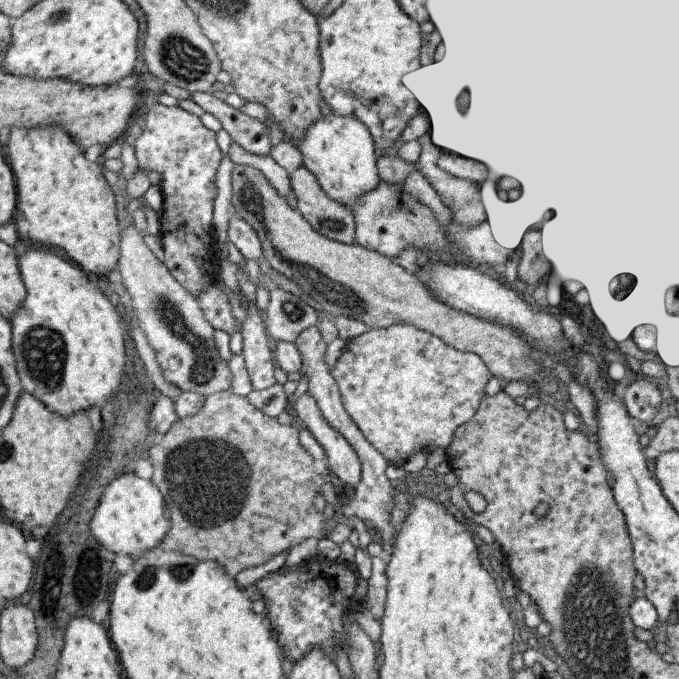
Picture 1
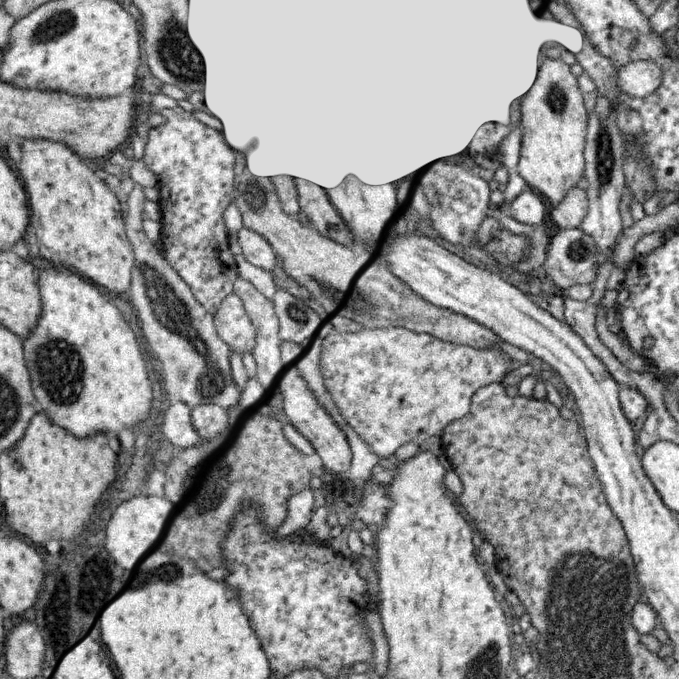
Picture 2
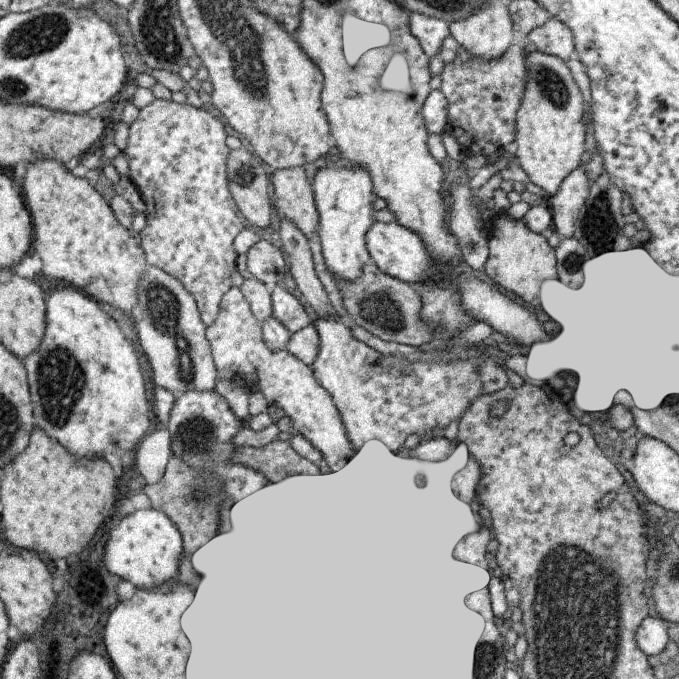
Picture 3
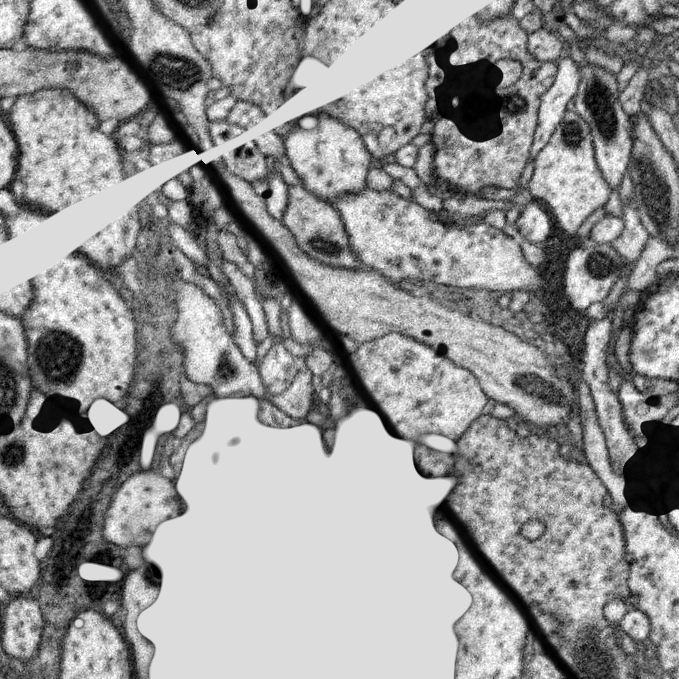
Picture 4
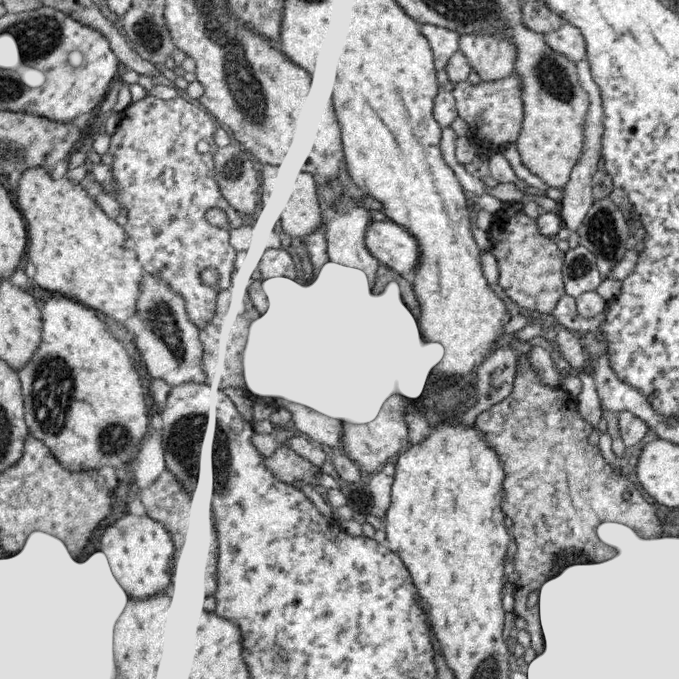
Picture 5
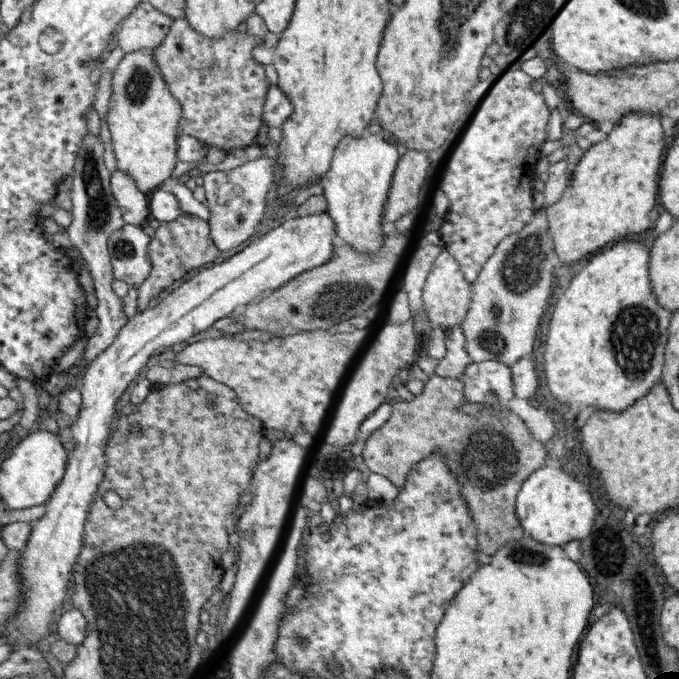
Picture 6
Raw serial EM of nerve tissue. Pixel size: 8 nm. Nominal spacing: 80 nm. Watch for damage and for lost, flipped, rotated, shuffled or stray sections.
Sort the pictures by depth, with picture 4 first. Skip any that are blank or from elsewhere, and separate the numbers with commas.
4, 1, 2, 6, 3, 5

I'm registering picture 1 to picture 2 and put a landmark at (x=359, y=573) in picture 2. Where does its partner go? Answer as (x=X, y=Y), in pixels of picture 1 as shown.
(x=367, y=578)

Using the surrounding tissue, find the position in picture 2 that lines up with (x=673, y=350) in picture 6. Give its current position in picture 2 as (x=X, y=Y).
(x=28, y=391)

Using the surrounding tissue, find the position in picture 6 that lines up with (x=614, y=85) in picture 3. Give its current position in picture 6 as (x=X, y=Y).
(x=81, y=76)

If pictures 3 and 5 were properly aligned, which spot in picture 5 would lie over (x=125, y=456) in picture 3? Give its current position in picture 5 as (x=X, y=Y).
(x=117, y=454)

